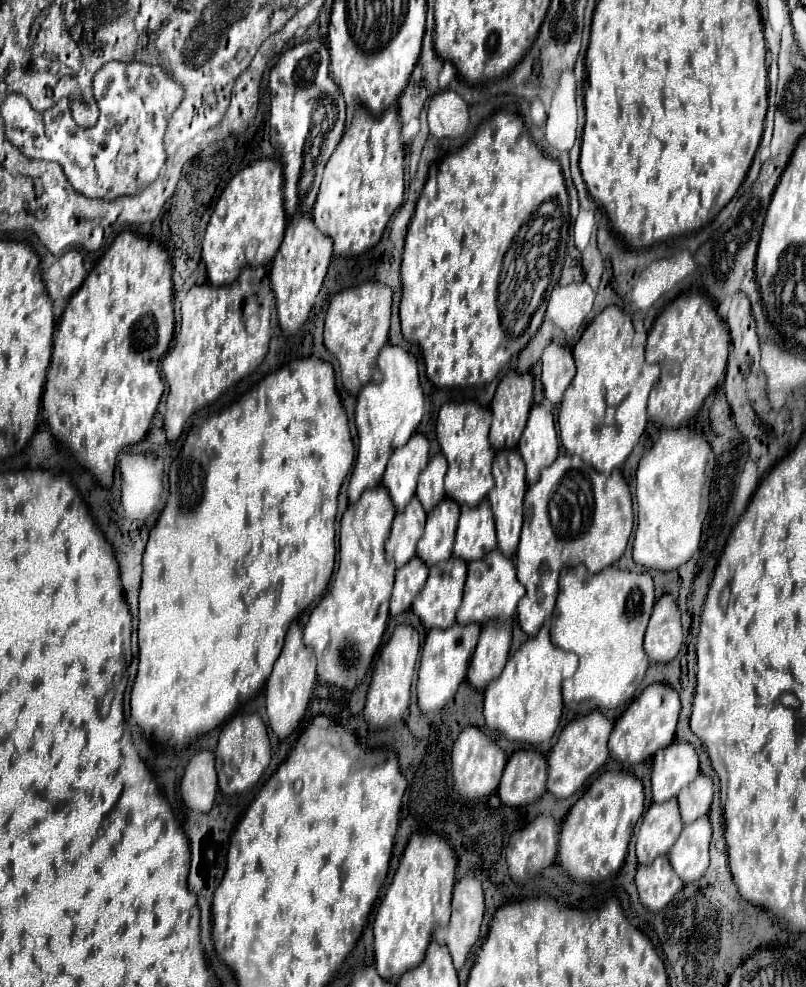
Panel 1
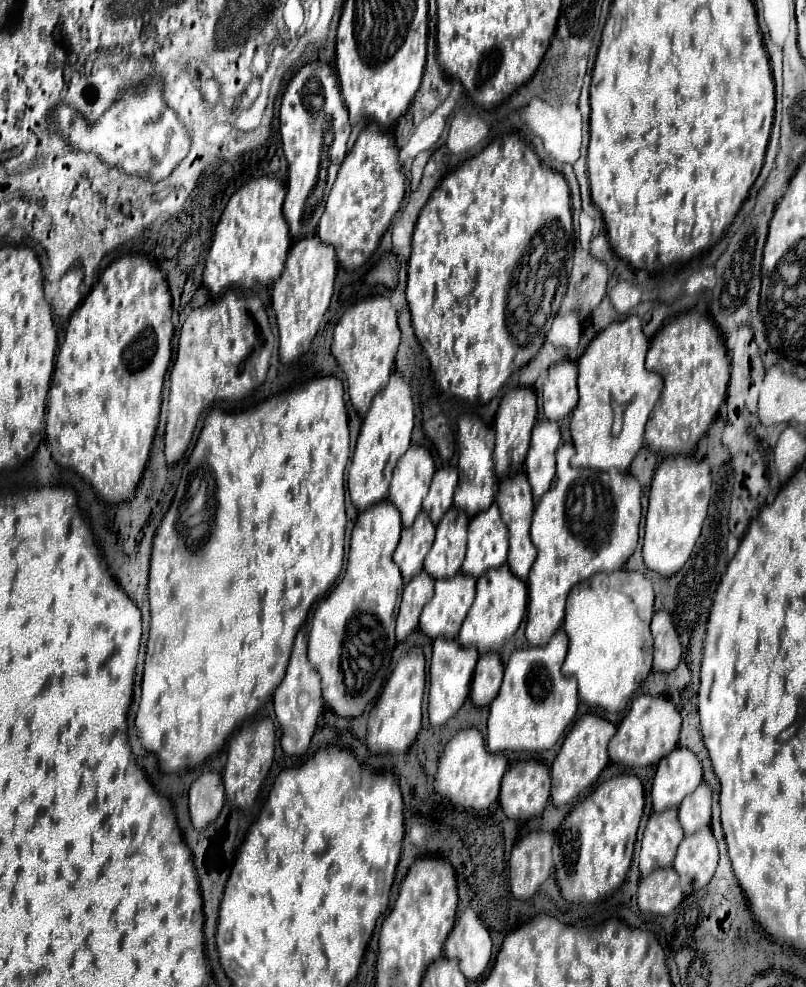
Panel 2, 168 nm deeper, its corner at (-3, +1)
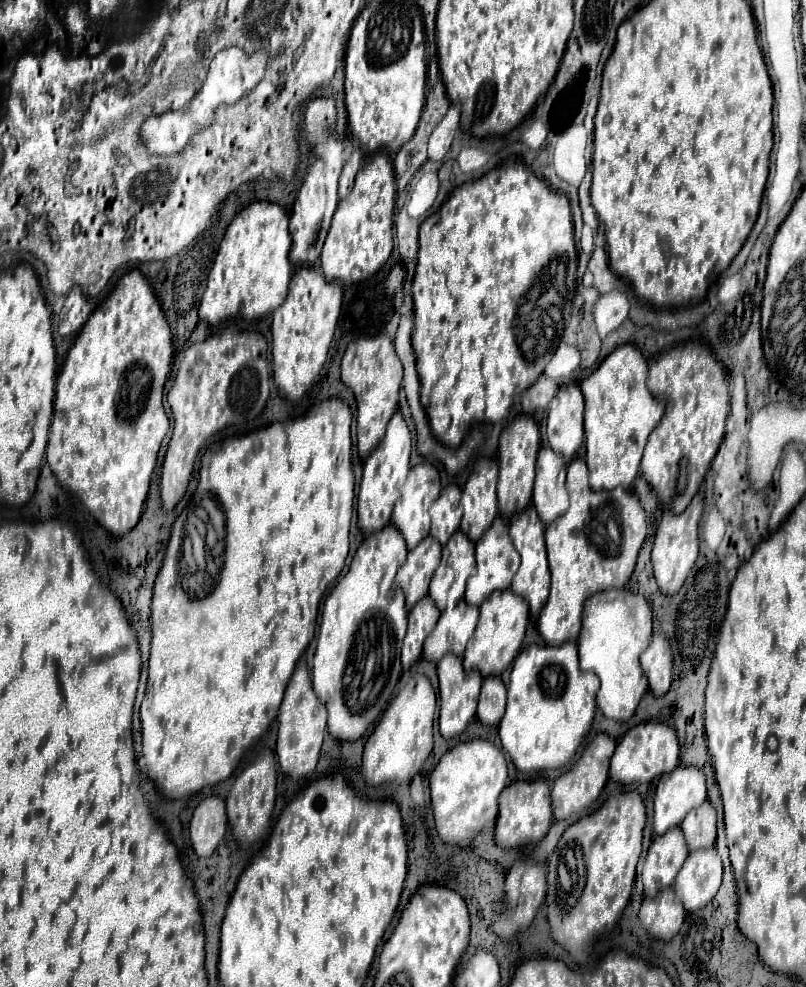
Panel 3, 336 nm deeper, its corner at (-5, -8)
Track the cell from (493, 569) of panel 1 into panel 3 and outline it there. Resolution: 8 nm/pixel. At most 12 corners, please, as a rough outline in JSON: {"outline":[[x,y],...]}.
{"outline":[[513,590],[481,604],[465,670],[499,676],[517,656],[529,606]]}

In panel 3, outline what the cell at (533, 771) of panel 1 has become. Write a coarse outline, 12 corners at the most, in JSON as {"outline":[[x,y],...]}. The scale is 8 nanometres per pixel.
{"outline":[[513,782],[501,792],[495,840],[537,844],[553,822],[551,786]]}

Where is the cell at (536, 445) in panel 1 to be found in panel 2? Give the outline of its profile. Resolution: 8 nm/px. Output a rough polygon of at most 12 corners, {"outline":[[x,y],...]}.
{"outline":[[559,423],[533,429],[525,469],[539,501],[553,485]]}

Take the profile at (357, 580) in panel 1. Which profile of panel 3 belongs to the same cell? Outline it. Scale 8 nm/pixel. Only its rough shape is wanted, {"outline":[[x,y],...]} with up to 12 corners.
{"outline":[[387,524],[321,610],[313,688],[337,740],[401,676],[407,546]]}

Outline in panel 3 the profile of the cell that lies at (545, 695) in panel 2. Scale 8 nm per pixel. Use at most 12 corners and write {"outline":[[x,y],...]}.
{"outline":[[577,644],[513,662],[499,740],[521,772],[565,766],[599,680]]}

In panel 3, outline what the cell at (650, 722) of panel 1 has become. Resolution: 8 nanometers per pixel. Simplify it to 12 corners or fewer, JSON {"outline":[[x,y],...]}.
{"outline":[[665,722],[631,728],[609,776],[651,782],[679,766],[677,730]]}

